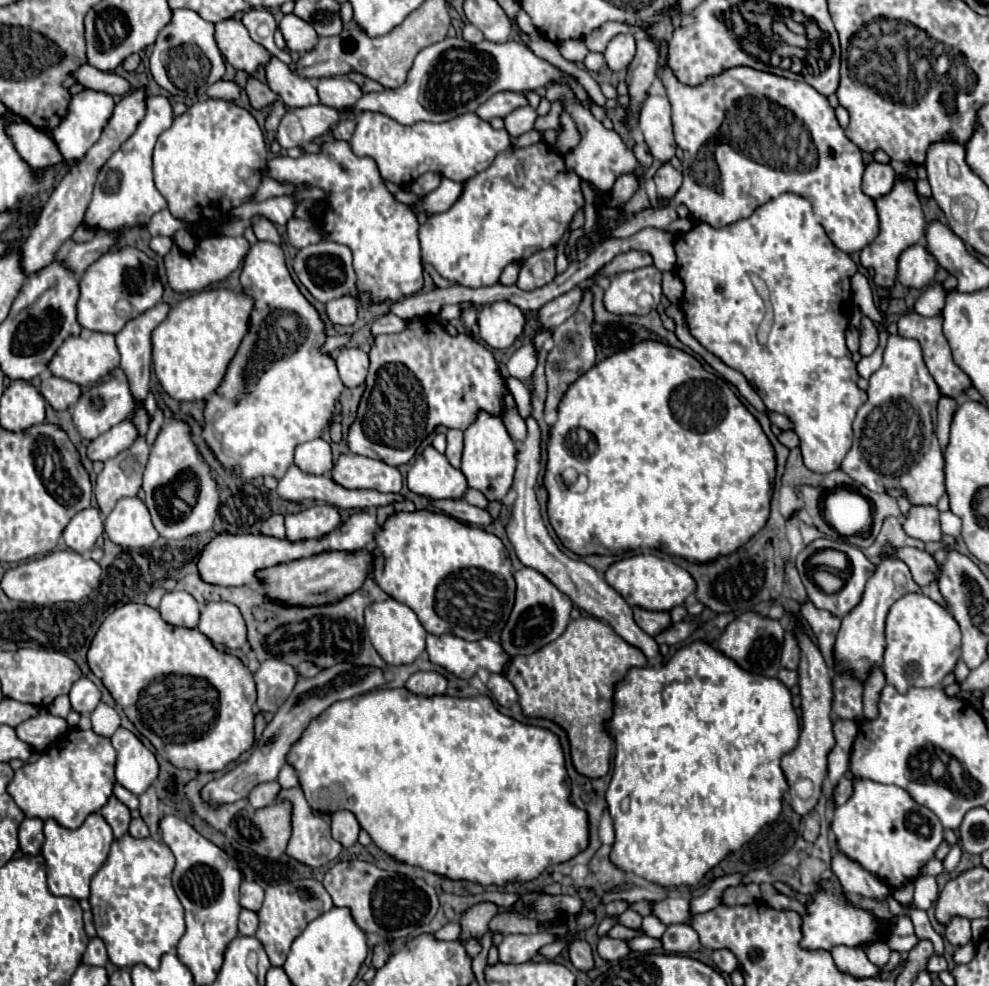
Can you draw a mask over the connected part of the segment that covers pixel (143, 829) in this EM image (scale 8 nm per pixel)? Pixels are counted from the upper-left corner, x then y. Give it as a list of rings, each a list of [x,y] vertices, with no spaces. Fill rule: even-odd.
[[[138,817],[138,819],[132,819],[130,821],[130,831],[128,831],[132,837],[148,837],[150,833],[148,833],[148,827],[146,827],[146,823]]]

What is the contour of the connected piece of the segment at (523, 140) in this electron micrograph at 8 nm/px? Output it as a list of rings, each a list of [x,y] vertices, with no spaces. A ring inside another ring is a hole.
[[[530,131],[530,133],[524,133],[520,135],[516,141],[514,141],[514,147],[528,147],[532,143],[540,143],[542,141],[542,133],[538,131]]]

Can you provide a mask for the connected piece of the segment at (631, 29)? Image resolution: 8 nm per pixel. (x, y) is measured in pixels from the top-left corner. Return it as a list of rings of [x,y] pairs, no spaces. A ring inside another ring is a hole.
[[[604,23],[602,27],[594,29],[594,31],[584,39],[584,43],[586,43],[586,47],[588,47],[590,51],[602,53],[614,35],[618,35],[618,33],[636,33],[636,31],[640,31],[640,27],[636,27],[636,25]]]

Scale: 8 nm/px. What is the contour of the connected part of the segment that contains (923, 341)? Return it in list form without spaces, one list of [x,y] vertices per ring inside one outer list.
[[[908,311],[906,315],[902,315],[898,319],[898,335],[900,337],[912,337],[916,339],[920,345],[922,345],[922,353],[924,353],[924,361],[926,361],[926,367],[930,371],[930,375],[934,377],[938,389],[940,389],[940,395],[944,397],[952,397],[956,403],[962,403],[966,397],[964,393],[972,387],[972,381],[970,377],[952,361],[952,355],[950,355],[950,347],[948,347],[948,341],[942,333],[942,313],[934,315],[934,317],[922,317],[918,315],[916,311]]]

